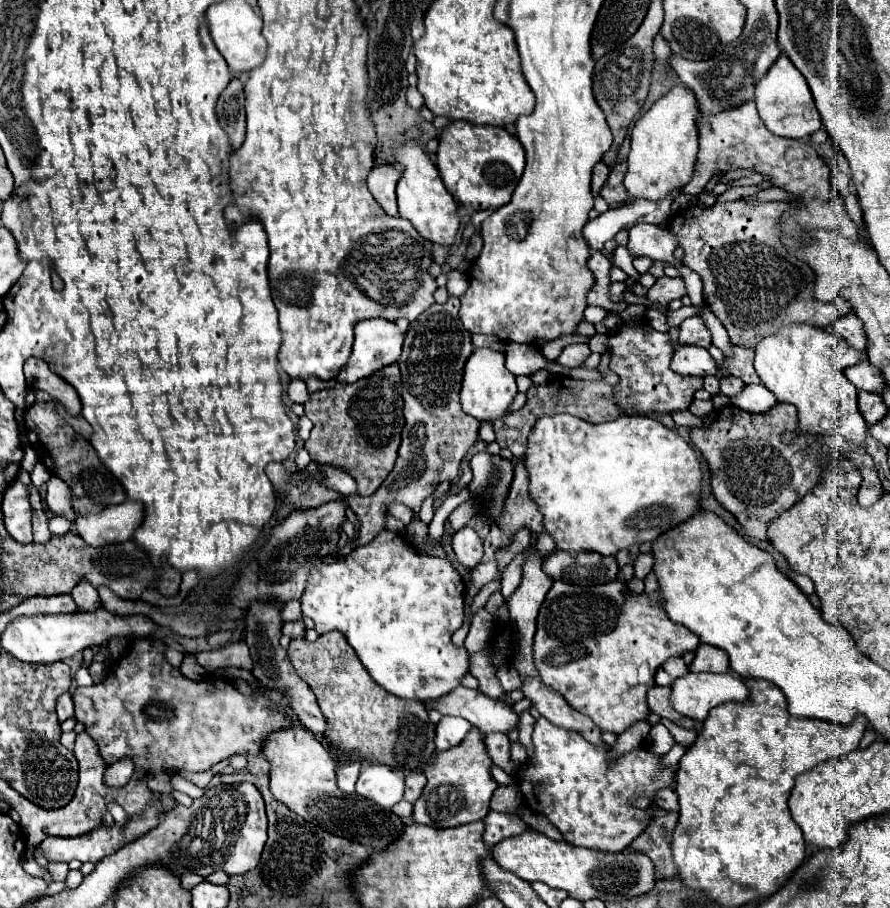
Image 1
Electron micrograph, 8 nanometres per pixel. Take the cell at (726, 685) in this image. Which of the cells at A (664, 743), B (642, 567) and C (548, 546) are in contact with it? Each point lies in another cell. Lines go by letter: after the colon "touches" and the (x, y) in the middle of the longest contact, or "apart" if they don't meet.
A: apart
B: apart
C: apart

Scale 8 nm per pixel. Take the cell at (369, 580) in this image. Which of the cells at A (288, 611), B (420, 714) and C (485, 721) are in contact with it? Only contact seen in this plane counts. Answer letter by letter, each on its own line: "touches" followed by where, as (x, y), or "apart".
A: touches (300, 607)
B: touches (367, 670)
C: touches (443, 696)

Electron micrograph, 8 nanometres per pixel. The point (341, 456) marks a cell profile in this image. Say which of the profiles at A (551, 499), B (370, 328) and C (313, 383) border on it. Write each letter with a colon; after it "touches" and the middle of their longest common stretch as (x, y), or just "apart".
A: apart
B: touches (368, 375)
C: touches (324, 389)

